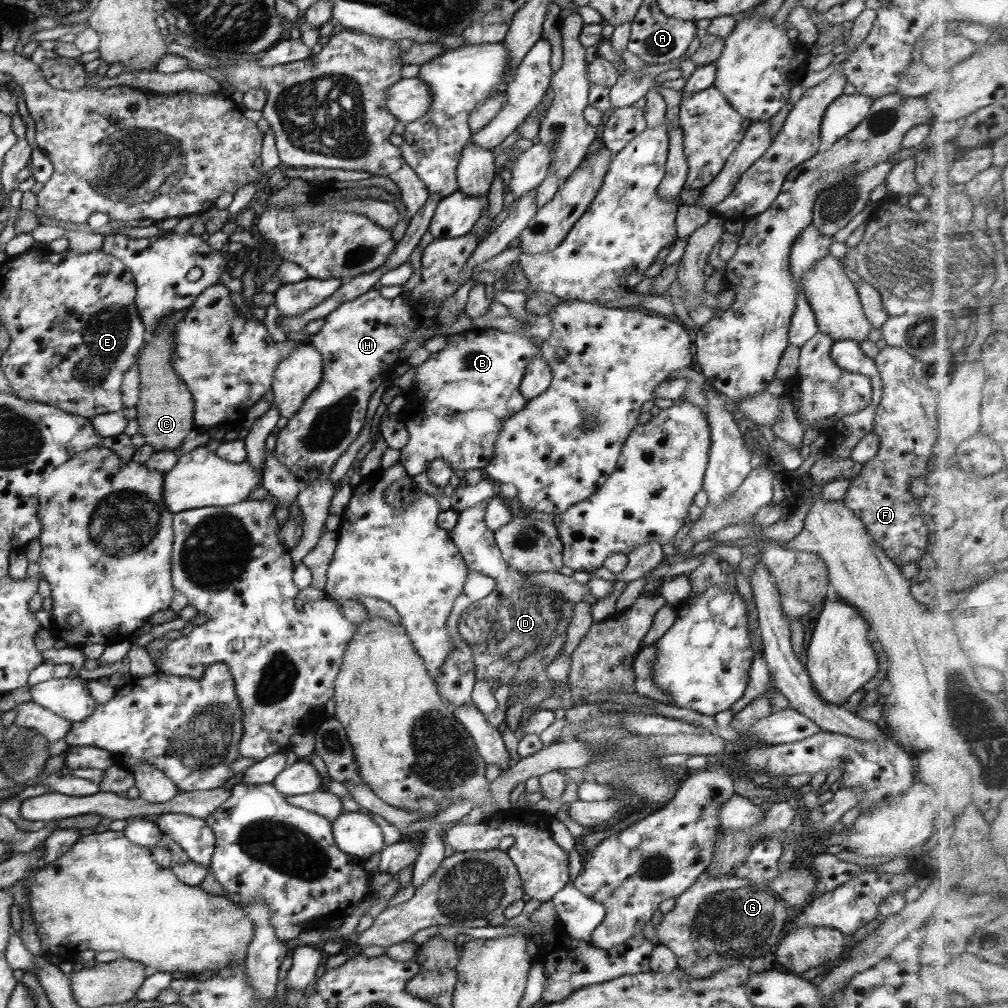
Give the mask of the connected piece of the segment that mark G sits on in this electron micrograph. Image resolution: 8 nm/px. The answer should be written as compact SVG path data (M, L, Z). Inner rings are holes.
M704 872L694 884L676 897L674 909L663 916L655 931L658 944L666 946L677 957L678 968L692 979L704 979L742 962L744 958L751 960L774 950L787 931L790 919L789 908L769 887L737 875L711 875Z

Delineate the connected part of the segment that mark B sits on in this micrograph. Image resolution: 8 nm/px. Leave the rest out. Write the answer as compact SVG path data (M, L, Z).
M528 312L526 321L522 322L523 332L476 332L464 331L464 334L448 335L444 350L432 353L422 364L414 367L414 383L407 394L407 403L398 414L406 426L409 440L400 450L399 464L405 469L408 477L426 471L428 464L436 460L446 460L454 472L481 469L492 459L492 449L502 429L502 422L510 414L522 410L528 399L521 393L520 383L526 372L526 365L540 351L541 344L551 335L552 323L549 314L536 315Z

